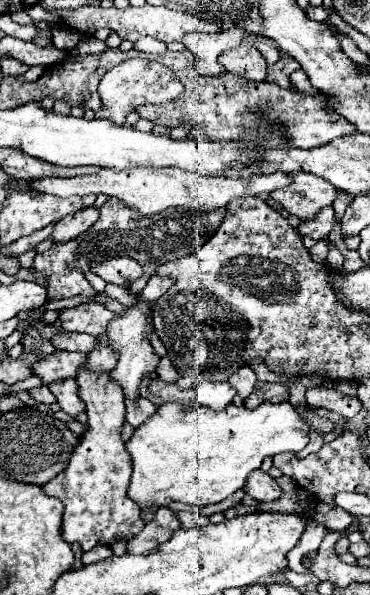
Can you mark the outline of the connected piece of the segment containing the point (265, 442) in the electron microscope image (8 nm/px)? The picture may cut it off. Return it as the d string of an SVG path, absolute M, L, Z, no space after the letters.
M265 401L257 409L229 405L225 411L215 413L209 407L195 403L191 411L179 411L175 403L161 405L157 413L135 429L135 435L127 441L127 451L133 461L133 473L129 483L129 497L139 503L141 509L151 505L167 505L169 501L183 501L195 507L219 503L241 489L251 471L259 469L265 457L279 453L297 453L309 443L309 423L303 421L299 409L289 401L271 403Z

